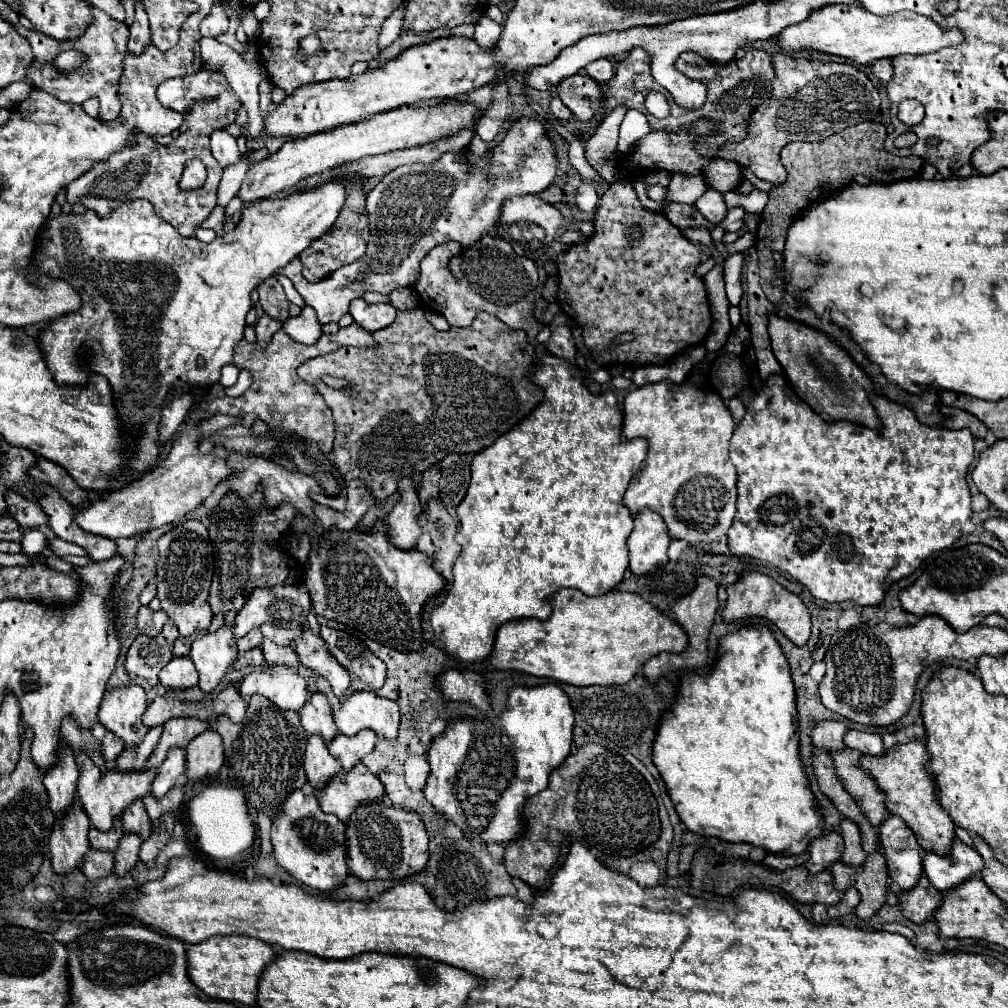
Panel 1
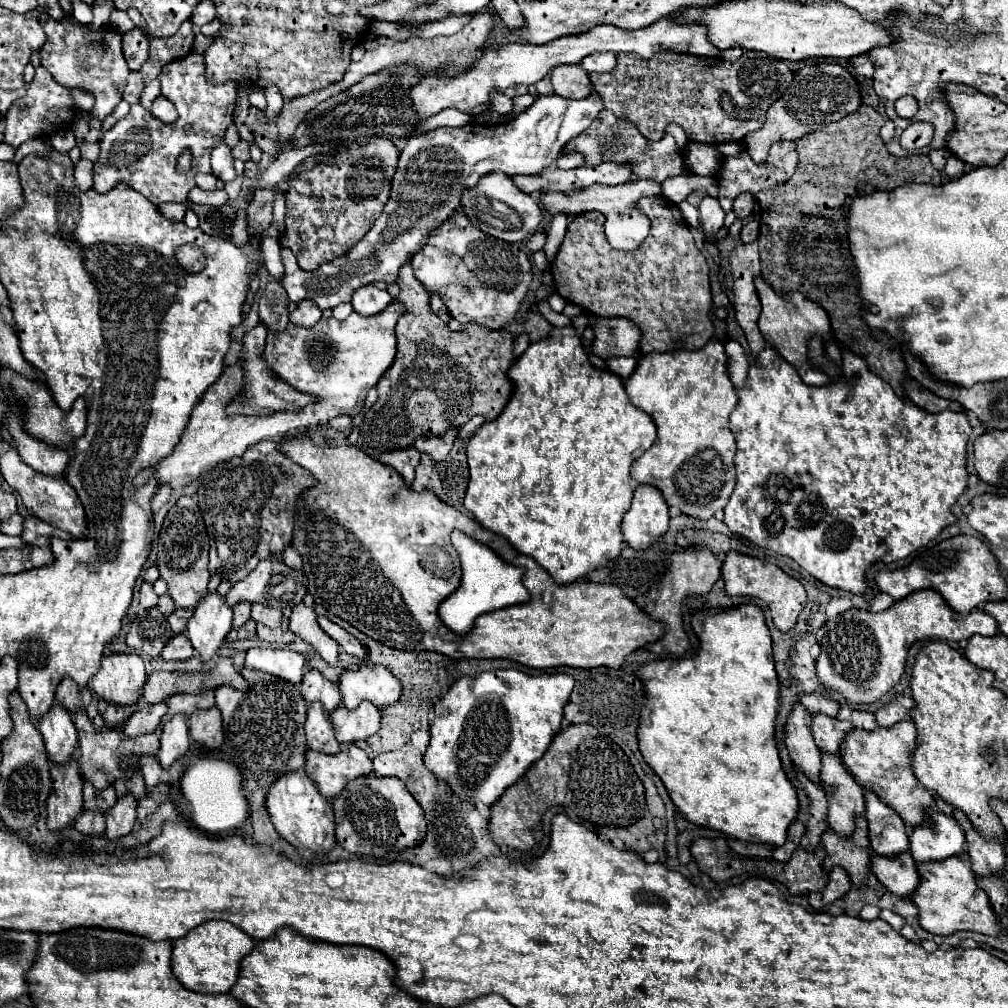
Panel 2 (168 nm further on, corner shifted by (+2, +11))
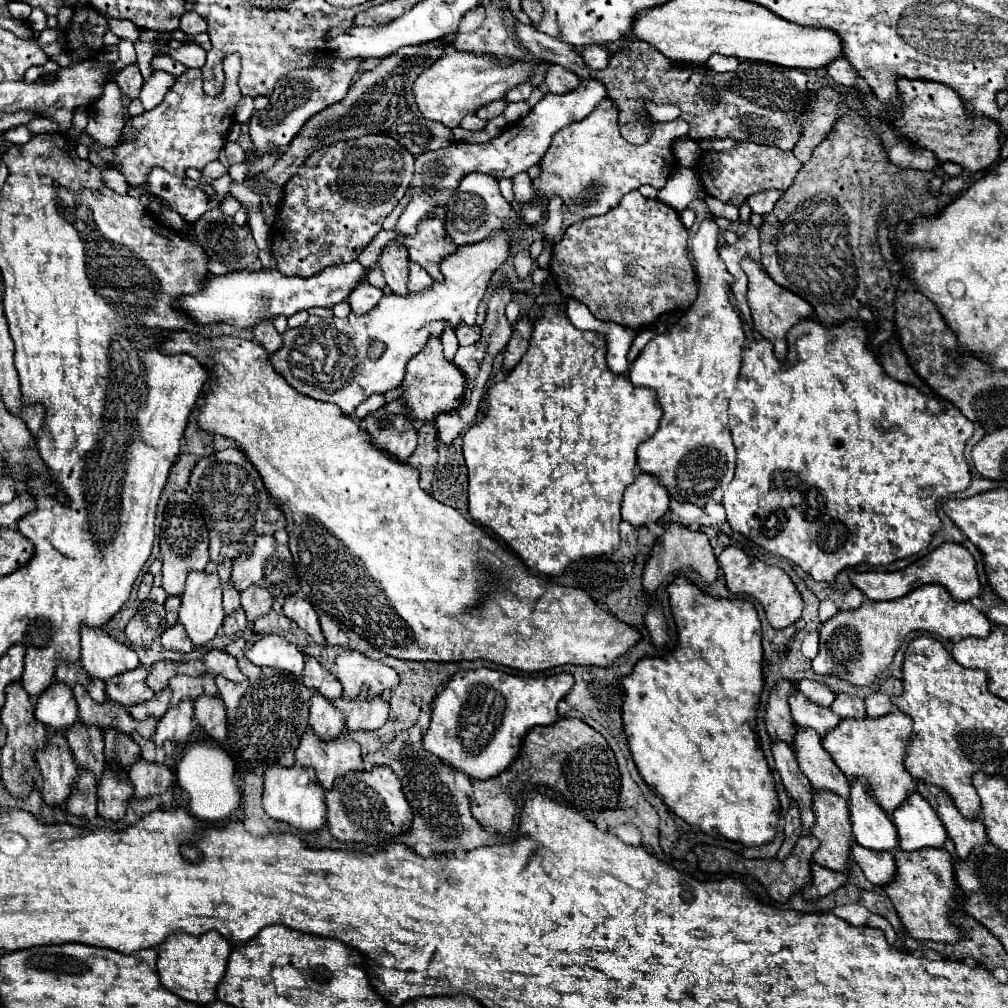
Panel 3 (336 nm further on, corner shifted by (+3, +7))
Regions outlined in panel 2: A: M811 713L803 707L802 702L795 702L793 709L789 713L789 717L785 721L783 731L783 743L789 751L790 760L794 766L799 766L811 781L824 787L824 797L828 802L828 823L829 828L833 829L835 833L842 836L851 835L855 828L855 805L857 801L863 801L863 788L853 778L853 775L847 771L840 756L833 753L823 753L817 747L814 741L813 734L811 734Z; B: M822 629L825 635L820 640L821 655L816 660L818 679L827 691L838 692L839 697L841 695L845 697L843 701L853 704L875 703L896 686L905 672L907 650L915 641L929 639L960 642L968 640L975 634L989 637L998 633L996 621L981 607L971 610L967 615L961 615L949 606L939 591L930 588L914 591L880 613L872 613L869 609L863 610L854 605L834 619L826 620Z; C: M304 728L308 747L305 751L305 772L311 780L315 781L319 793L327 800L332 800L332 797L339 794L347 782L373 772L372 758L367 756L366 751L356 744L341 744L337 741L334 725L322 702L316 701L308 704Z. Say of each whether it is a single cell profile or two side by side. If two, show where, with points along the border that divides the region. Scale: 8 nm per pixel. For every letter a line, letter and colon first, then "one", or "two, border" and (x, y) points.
A: two, border (822, 752), (820, 754), (818, 773), (818, 779), (822, 785)
B: one
C: two, border (342, 744), (339, 750), (334, 753), (320, 752), (312, 748), (308, 749)

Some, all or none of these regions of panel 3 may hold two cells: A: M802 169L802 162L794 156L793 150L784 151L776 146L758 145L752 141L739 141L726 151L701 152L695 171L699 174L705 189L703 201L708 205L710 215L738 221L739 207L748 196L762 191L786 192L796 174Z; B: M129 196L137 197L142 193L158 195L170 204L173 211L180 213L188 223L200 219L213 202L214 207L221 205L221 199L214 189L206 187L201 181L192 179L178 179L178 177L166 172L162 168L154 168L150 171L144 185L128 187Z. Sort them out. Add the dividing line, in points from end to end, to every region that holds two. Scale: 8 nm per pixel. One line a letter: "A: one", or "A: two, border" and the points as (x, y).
A: two, border (706, 193), (722, 201), (738, 208)
B: one

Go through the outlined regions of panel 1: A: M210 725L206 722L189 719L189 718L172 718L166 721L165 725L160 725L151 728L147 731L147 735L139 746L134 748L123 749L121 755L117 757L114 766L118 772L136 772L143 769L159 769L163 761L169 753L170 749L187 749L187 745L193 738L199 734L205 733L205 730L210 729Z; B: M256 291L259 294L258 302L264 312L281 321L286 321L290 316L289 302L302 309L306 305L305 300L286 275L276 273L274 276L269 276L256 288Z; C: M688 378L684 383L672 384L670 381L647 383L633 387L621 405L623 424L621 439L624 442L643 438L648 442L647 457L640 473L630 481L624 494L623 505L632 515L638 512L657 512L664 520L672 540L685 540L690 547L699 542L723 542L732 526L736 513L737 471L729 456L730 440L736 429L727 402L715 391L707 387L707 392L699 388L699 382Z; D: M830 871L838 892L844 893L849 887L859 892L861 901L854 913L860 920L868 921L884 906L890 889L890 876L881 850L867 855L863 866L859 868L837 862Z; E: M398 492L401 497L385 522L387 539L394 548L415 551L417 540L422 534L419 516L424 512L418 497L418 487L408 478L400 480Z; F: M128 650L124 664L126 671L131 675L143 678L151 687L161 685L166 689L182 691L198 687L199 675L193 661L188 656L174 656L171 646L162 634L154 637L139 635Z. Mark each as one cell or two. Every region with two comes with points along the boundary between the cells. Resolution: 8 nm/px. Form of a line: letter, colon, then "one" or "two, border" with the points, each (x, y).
A: two, border (163, 725), (158, 741), (145, 762), (146, 768)
B: two, border (276, 275), (276, 279), (283, 288), (288, 302)
C: one
D: one
E: one
F: two, border (174, 656), (158, 672), (159, 684)

